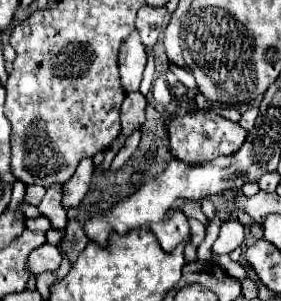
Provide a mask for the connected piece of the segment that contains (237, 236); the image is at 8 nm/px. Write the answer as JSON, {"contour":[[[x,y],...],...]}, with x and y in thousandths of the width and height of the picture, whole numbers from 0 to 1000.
{"contour":[[[822,724],[786,744],[779,784],[758,811],[758,837],[765,844],[815,844],[822,831],[836,831],[843,817],[865,811],[865,791],[872,791],[872,751],[851,731]]]}

